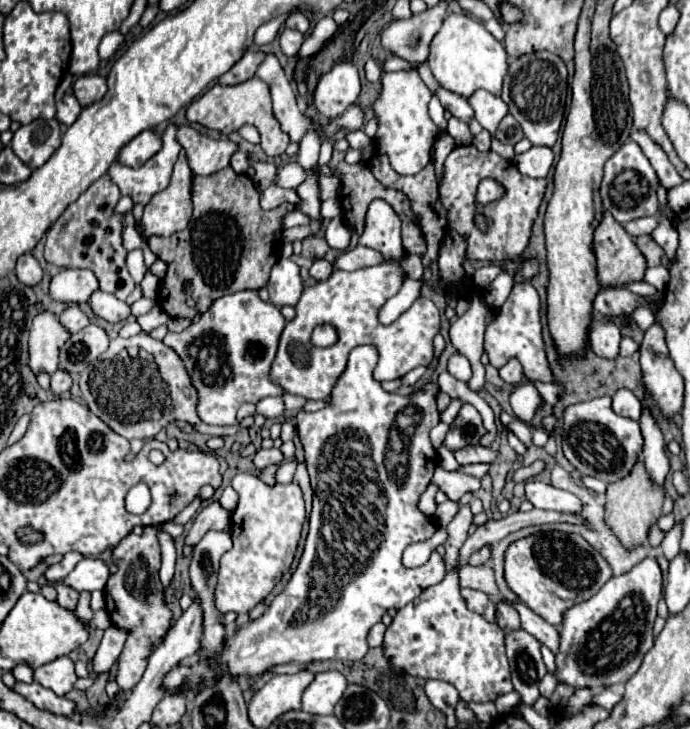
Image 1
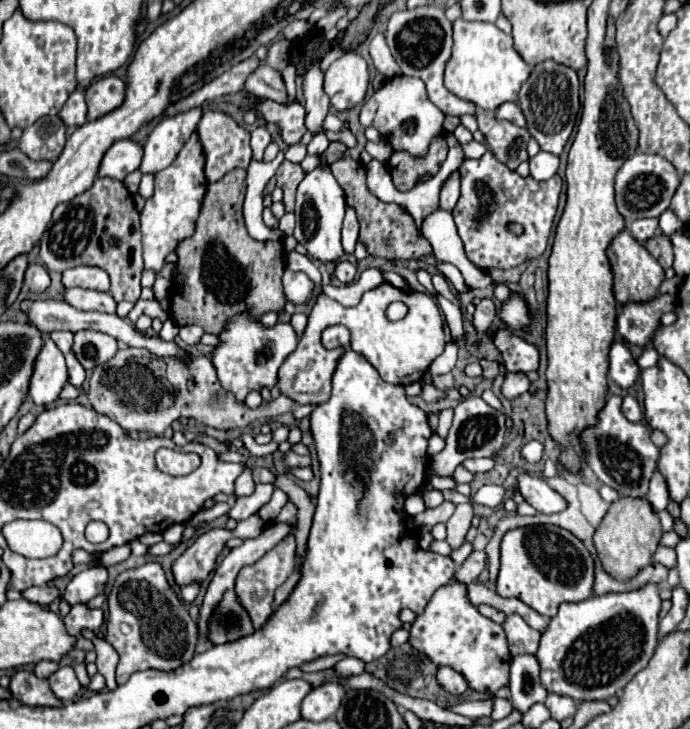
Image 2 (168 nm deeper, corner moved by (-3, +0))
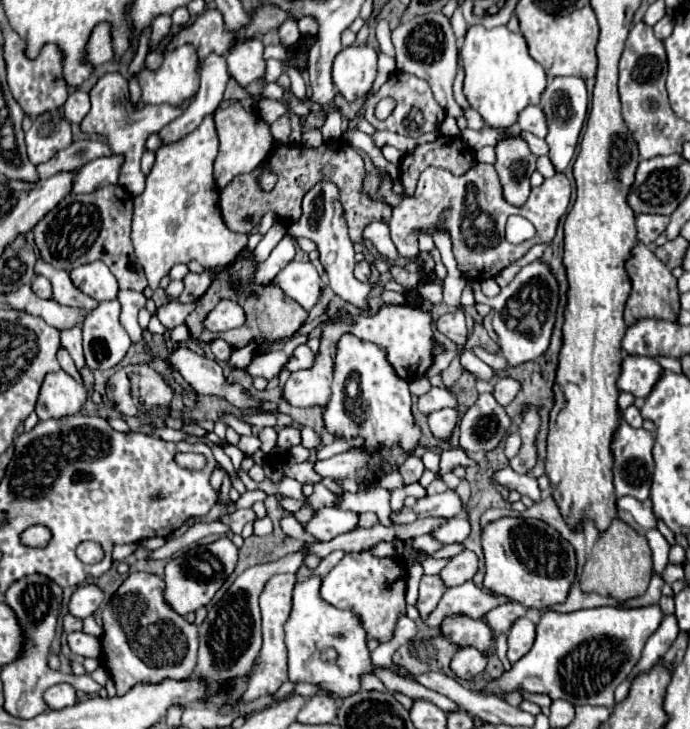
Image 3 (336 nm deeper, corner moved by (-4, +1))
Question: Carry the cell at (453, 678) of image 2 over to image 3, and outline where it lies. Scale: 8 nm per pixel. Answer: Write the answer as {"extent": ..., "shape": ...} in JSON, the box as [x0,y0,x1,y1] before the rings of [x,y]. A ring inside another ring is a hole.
{"extent":[451,647,489,679],"shape":[[[461,647],[451,661],[451,669],[461,679],[473,679],[475,675],[479,675],[485,669],[487,661],[489,661],[489,657],[485,651],[479,651],[475,647]]]}

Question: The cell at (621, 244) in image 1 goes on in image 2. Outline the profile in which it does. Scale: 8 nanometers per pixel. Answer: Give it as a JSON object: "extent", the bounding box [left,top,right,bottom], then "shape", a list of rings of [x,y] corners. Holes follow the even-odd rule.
{"extent":[606,230,664,304],"shape":[[[622,230],[620,234],[614,236],[610,242],[606,256],[610,260],[612,272],[614,272],[614,296],[620,304],[626,304],[628,300],[648,300],[648,296],[658,294],[658,286],[664,280],[664,270],[656,262],[656,258],[642,246],[638,244],[628,230]]]}

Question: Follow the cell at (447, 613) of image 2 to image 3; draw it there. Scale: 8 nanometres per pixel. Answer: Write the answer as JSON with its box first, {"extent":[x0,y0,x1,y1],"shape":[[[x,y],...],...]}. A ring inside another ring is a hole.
{"extent":[441,615,495,653],"shape":[[[465,615],[449,617],[441,625],[441,631],[445,637],[449,637],[451,643],[459,647],[481,647],[485,653],[491,653],[495,647],[493,631],[479,619],[469,619]]]}

